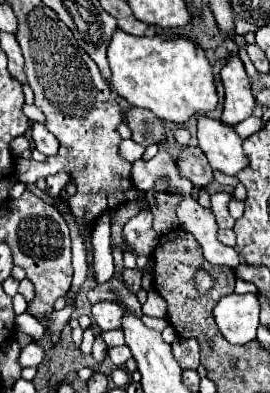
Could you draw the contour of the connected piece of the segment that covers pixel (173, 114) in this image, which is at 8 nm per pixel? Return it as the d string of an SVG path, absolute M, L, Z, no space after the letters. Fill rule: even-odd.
M117 30L107 50L107 62L113 74L111 90L131 106L147 108L161 120L183 124L195 114L217 108L213 68L203 48L189 38L165 40L161 36L129 36Z

